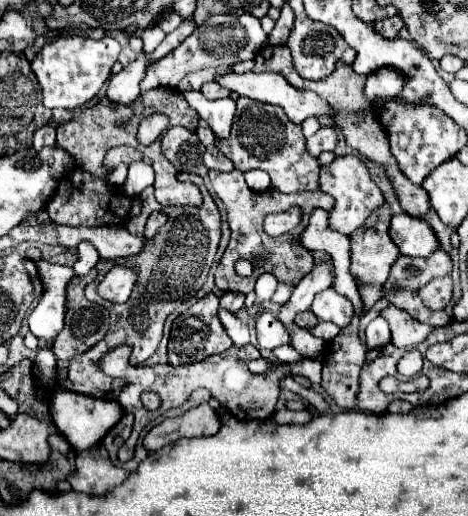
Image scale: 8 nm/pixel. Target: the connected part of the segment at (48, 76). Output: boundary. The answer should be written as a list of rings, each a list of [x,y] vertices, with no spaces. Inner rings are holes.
[[[69,36],[69,38],[57,38],[51,44],[45,44],[35,60],[31,62],[31,68],[39,80],[39,86],[43,90],[43,106],[47,108],[65,108],[73,110],[77,106],[83,106],[91,98],[97,96],[103,82],[107,80],[111,66],[115,64],[119,56],[119,42],[115,38],[81,38],[81,36]]]

